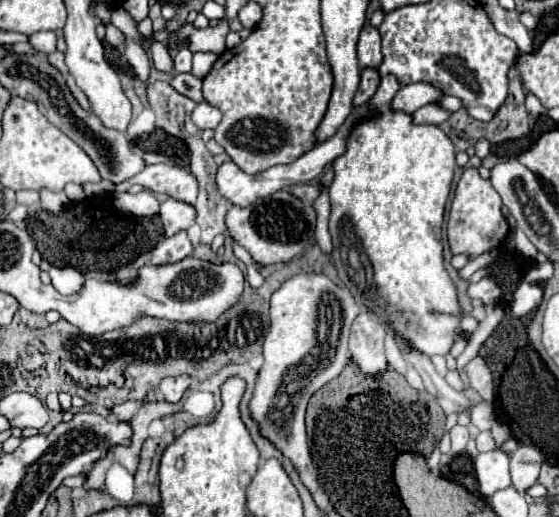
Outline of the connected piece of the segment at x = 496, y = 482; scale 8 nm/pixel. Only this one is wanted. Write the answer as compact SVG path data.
M490 450L484 454L478 454L474 460L476 480L480 484L482 496L492 496L496 490L510 486L510 472L508 472L508 454L502 450Z

